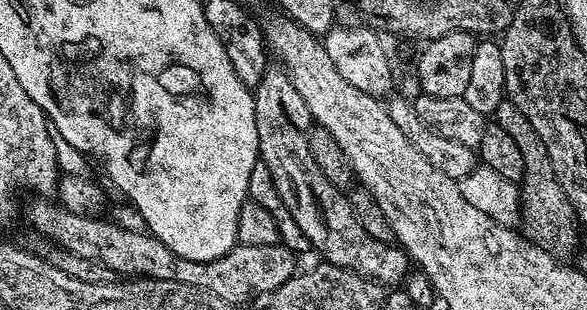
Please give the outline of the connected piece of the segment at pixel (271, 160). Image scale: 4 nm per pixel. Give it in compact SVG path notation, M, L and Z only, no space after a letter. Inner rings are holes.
M266 66L259 85L253 91L253 100L255 129L259 133L257 153L260 162L267 164L271 169L275 189L279 189L283 205L287 205L299 229L303 229L309 247L317 250L324 262L354 271L365 279L374 279L382 285L404 284L405 276L411 270L409 256L400 246L375 241L375 237L371 237L371 233L367 233L367 229L359 225L349 204L348 194L342 188L331 185L331 181L323 177L315 157L311 157L309 137L305 128L309 115L307 101L299 97L299 89L291 85L291 77L284 67Z

